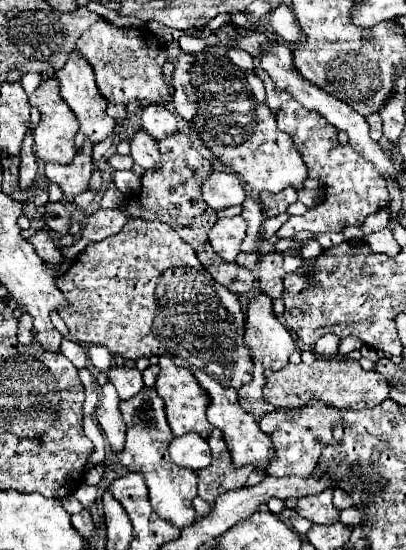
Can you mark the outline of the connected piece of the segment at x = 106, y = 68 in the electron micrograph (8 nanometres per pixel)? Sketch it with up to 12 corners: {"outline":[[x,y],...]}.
{"outline":[[100,20],[78,38],[110,102],[168,104],[166,42]]}

